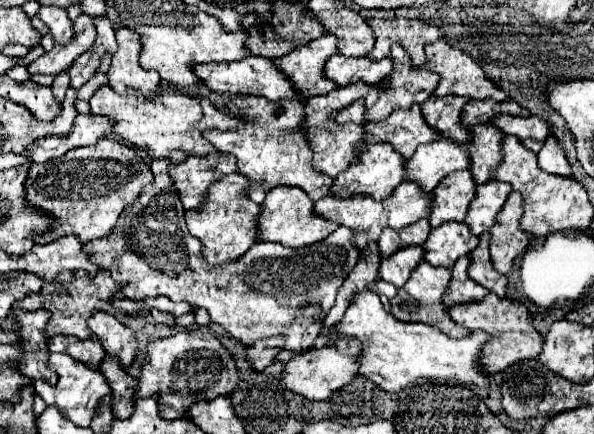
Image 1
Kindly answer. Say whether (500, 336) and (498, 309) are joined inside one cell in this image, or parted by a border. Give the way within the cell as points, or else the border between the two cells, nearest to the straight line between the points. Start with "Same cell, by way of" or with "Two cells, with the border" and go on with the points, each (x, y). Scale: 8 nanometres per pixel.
Same cell, by way of (500, 323)

